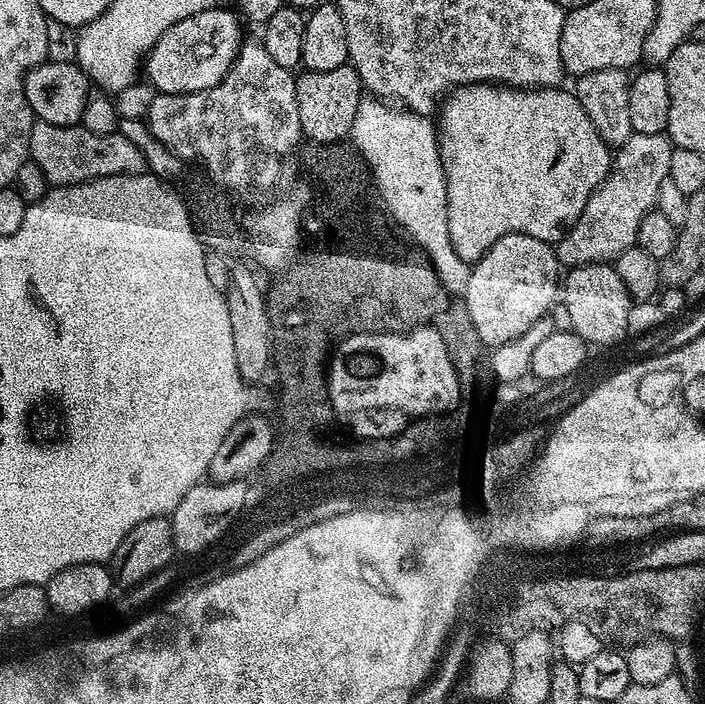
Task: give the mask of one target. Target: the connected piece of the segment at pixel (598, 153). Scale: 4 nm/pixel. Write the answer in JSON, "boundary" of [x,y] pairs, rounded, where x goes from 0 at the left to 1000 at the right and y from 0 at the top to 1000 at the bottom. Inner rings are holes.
{"boundary":[[[660,119],[648,125],[628,143],[623,155],[624,176],[621,170],[621,209],[624,213],[624,234],[630,237],[630,257],[633,259],[633,276],[635,277],[635,325],[638,327],[638,344],[650,361],[650,366],[674,372],[682,369],[689,355],[706,344],[718,332],[739,330],[752,338],[772,341],[784,349],[806,334],[806,325],[813,324],[821,313],[821,307],[837,286],[837,278],[862,250],[868,239],[870,212],[843,185],[843,173],[831,168],[831,156],[820,145],[820,139],[810,131],[799,131],[799,124],[786,125],[722,125],[708,119]]]}

